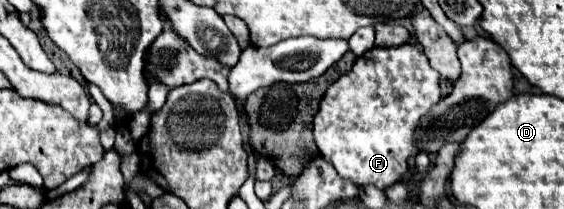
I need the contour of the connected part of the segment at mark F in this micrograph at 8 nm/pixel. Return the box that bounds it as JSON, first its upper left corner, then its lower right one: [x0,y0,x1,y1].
[313,44,439,190]

